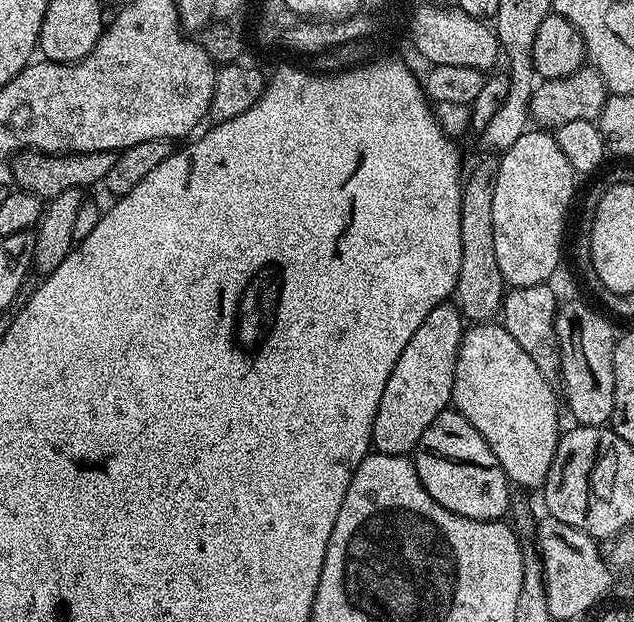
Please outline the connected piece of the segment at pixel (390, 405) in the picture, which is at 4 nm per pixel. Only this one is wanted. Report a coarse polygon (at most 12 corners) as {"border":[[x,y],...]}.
{"border":[[433,307],[393,363],[374,452],[410,454],[451,405],[464,328]]}

